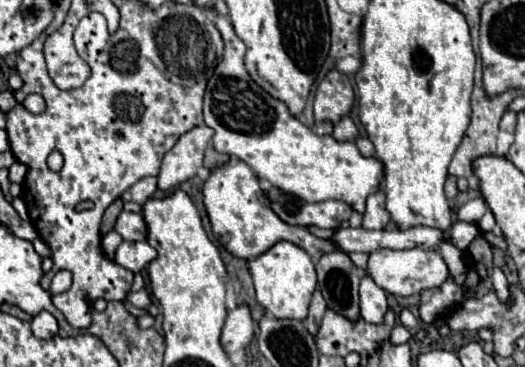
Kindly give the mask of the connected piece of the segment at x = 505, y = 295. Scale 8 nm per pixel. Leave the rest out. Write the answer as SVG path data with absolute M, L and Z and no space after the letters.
M499 267L493 269L493 273L491 273L491 281L493 281L493 287L495 287L499 299L501 299L501 301L507 301L507 299L509 299L509 289L507 289L509 283L507 283L505 273L503 273Z

